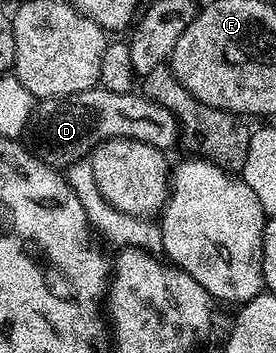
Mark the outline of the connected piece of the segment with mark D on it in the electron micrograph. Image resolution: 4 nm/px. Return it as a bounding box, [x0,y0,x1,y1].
[31,91,181,170]

